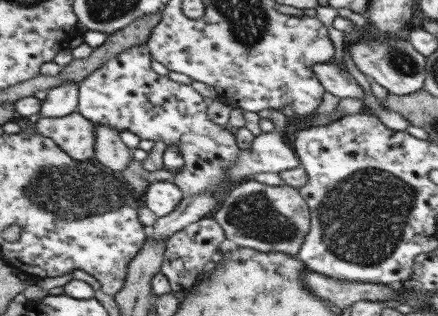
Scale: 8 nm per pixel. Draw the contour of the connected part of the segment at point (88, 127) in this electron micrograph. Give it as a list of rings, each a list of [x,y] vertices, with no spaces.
[[[80,111],[60,118],[39,117],[35,122],[35,130],[40,135],[53,138],[72,158],[94,160],[97,125]]]

